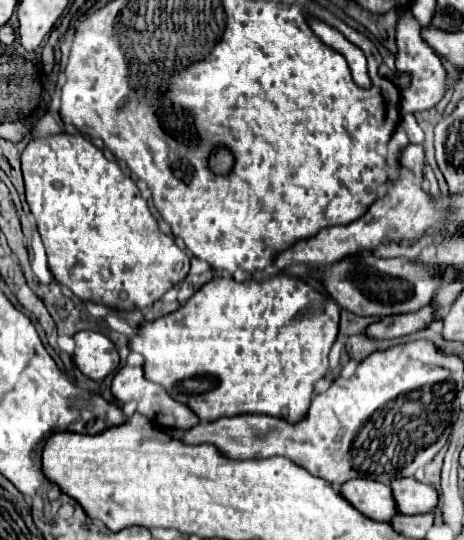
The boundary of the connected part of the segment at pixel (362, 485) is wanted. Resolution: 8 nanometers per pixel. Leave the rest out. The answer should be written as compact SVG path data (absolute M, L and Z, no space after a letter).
M351 479L341 485L339 493L345 495L355 509L361 509L361 513L373 521L389 521L397 513L391 489L379 481Z

